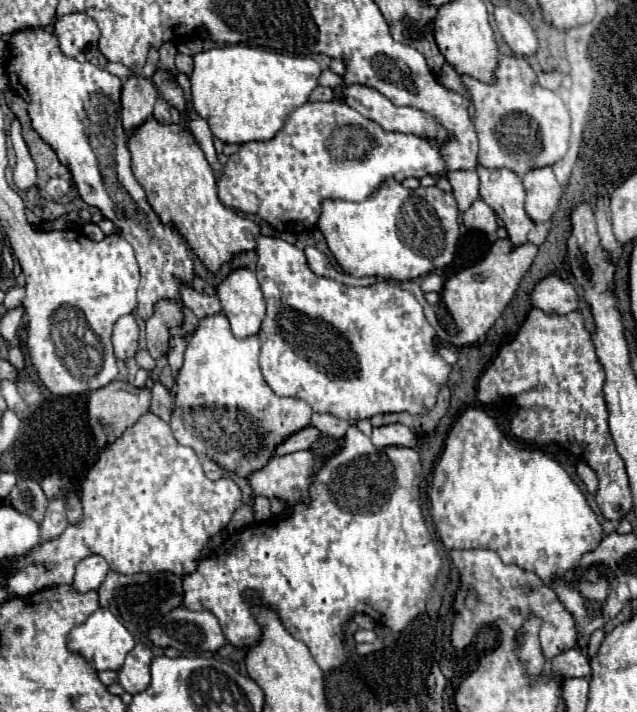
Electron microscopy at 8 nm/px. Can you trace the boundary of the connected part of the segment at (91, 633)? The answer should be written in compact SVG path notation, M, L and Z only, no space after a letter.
M98 608L84 624L76 626L76 628L70 632L70 642L68 642L68 646L70 646L72 652L82 654L82 656L92 664L92 668L96 668L98 672L100 672L100 670L120 670L120 666L124 664L126 654L134 648L134 638L132 638L132 634L118 622L118 618L116 618L110 610Z

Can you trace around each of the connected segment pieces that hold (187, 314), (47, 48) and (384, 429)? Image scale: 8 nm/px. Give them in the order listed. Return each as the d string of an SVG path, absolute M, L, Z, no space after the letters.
M184 308L184 326L180 326L180 330L172 330L172 336L182 336L182 334L192 334L194 328L198 324L198 318L192 314L192 310Z
M28 28L12 34L8 48L10 60L6 74L10 86L24 86L20 92L28 102L34 130L56 150L60 162L68 166L82 200L100 208L132 244L142 274L136 314L148 318L152 306L160 298L180 298L178 282L190 286L194 268L186 240L174 228L160 222L146 200L144 188L132 174L128 136L120 118L122 80L102 66L64 56L56 36L42 28Z
M386 424L378 426L372 432L372 444L376 448L384 446L416 446L416 436L404 424Z

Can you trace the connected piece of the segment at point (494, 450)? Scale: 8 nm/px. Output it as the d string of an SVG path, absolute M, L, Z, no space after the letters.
M466 408L448 432L440 462L432 472L428 498L438 534L448 550L492 550L504 564L530 570L550 586L554 578L564 578L568 570L578 566L586 552L596 550L602 542L602 526L586 502L582 488L570 478L570 474L539 449L512 446L498 420L482 408Z

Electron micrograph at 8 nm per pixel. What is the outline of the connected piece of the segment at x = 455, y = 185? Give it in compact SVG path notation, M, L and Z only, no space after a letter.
M458 170L458 172L448 172L448 182L452 184L454 198L456 198L458 211L460 214L478 198L478 174L474 170Z

